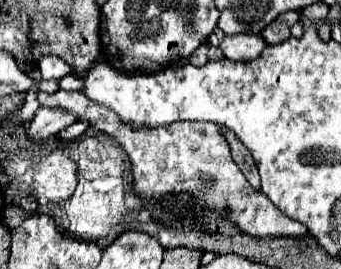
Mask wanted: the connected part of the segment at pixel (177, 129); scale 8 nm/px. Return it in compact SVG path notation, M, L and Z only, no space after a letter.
M38 91L40 107L58 107L76 117L76 121L86 121L90 127L104 131L106 135L118 139L132 163L134 193L144 201L158 201L164 195L172 193L190 193L192 197L204 199L206 207L216 215L226 215L242 233L248 233L256 239L266 237L302 237L306 227L290 217L286 217L272 201L258 193L242 175L238 165L230 155L228 141L220 127L210 121L178 121L174 125L164 125L158 129L130 129L118 121L118 115L100 105L90 105L80 91L56 91L44 93Z

